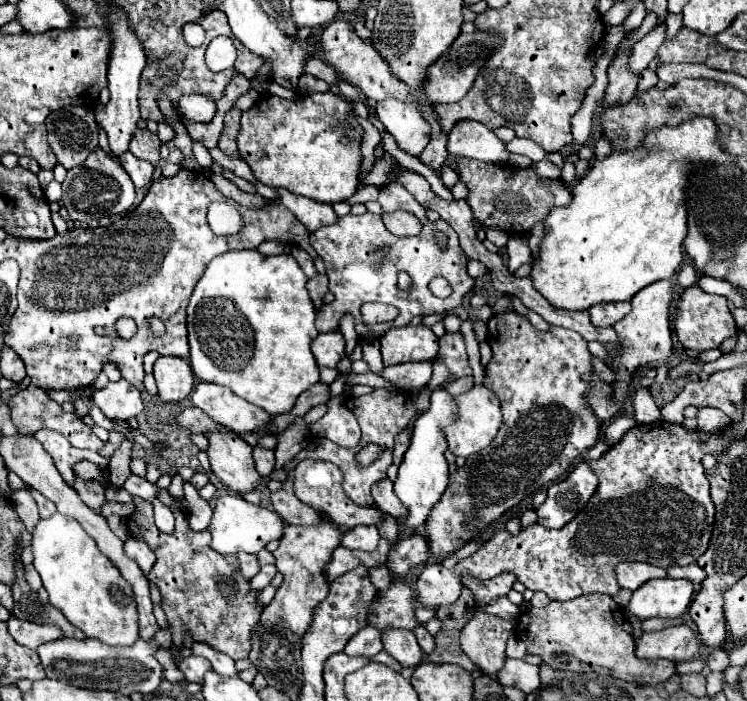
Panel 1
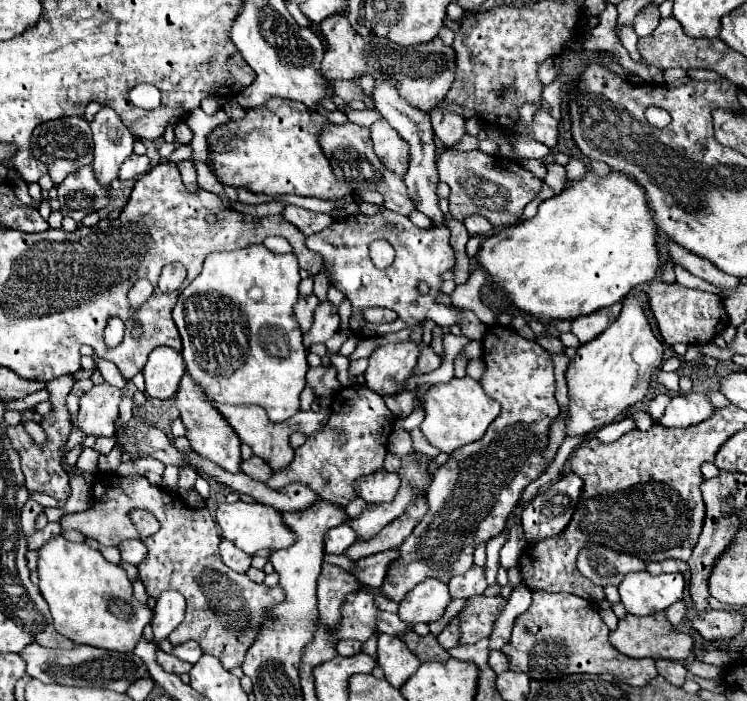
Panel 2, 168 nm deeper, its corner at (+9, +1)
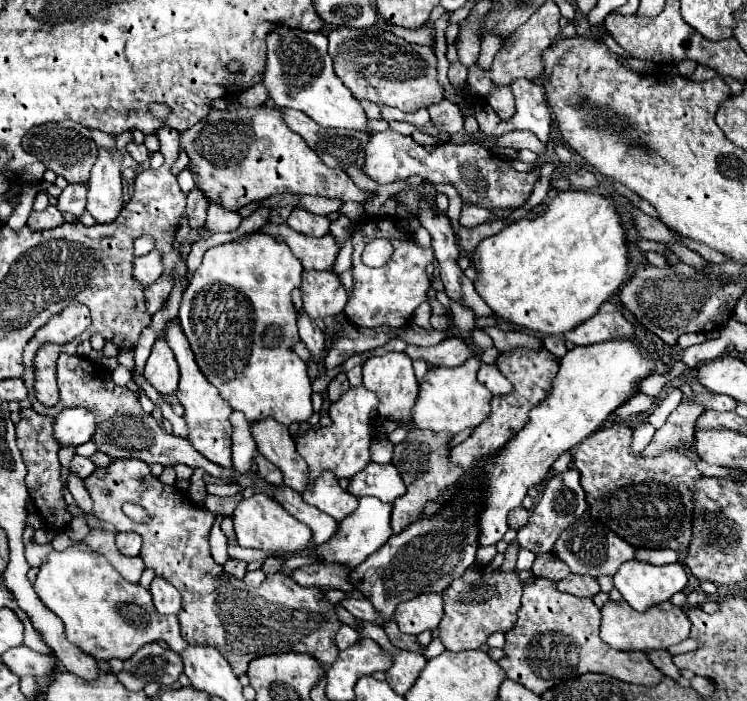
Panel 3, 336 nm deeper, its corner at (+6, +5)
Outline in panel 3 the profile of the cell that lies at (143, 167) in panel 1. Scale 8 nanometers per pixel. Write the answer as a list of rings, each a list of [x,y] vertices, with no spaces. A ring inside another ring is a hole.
[[[129,142],[129,144],[127,144],[127,152],[131,154],[131,158],[133,158],[137,164],[147,162],[147,158],[149,158],[149,150],[145,148],[145,144],[135,144],[135,142]]]

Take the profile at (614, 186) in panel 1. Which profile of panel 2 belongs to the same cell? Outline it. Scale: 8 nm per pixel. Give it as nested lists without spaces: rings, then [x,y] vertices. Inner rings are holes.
[[[590,172],[580,182],[574,180],[558,196],[544,200],[534,218],[502,228],[498,234],[486,238],[478,252],[478,264],[486,270],[490,284],[500,288],[516,310],[546,322],[574,320],[624,300],[634,286],[648,284],[656,276],[656,224],[646,204],[644,190],[634,180],[618,172],[606,178]]]

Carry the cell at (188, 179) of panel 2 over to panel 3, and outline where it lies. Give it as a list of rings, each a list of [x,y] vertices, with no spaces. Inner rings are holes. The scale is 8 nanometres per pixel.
[[[195,186],[195,188],[187,194],[187,212],[189,212],[189,216],[193,218],[193,224],[203,224],[207,208],[209,208],[209,200],[207,200],[205,194]]]

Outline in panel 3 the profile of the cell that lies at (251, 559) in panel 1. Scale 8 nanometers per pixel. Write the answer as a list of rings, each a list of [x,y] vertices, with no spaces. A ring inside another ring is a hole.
[[[229,558],[229,560],[225,562],[223,568],[225,568],[227,574],[237,576],[237,578],[243,578],[245,572],[247,572],[247,562],[243,562],[243,560],[235,560],[235,558]]]

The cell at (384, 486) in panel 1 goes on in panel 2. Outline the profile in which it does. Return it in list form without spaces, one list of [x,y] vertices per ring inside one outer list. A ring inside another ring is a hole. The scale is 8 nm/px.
[[[378,470],[374,474],[358,478],[358,488],[360,488],[360,498],[364,498],[368,504],[390,502],[394,500],[400,488],[400,476],[394,472]]]

